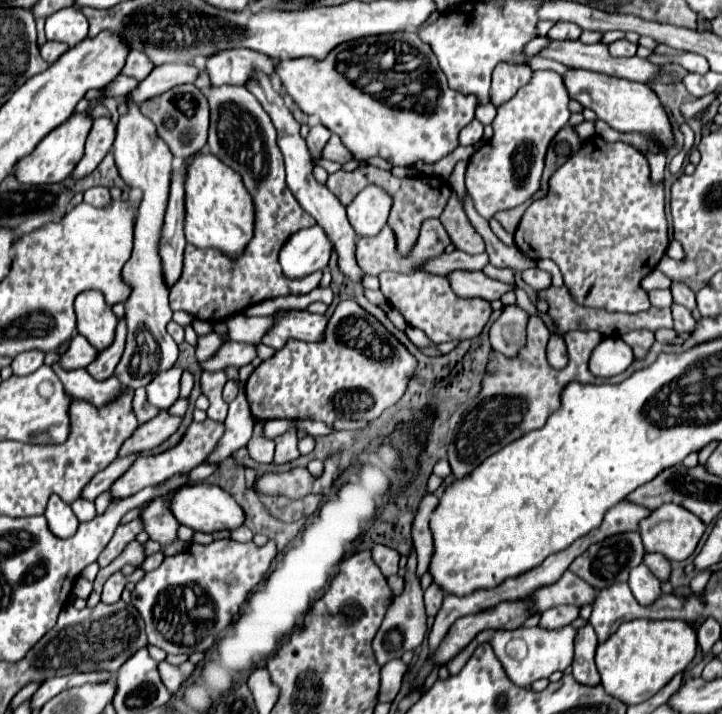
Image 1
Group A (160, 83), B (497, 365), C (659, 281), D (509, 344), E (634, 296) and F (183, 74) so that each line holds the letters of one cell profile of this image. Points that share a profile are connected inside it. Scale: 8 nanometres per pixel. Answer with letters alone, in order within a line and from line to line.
A F
B
C
D
E

